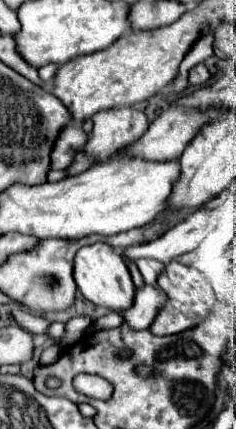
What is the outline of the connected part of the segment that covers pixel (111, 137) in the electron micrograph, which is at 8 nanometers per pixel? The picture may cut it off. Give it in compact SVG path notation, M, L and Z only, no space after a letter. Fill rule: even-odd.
M114 108L94 114L94 128L84 150L98 162L108 160L118 150L130 146L144 130L148 130L148 118L136 108Z

